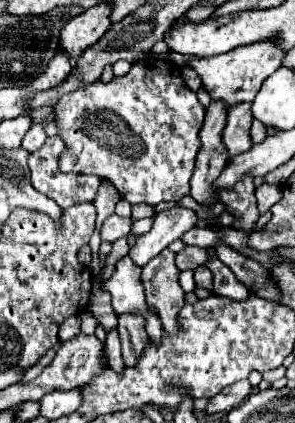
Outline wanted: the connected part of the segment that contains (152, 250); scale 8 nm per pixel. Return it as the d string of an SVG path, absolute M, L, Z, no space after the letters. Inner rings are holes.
M180 206L162 210L160 214L156 214L152 230L136 240L136 246L130 248L128 256L136 266L142 268L144 264L148 264L148 260L158 256L158 252L168 248L170 242L184 236L184 232L188 232L190 228L196 228L198 220L200 218L194 210L186 210Z

